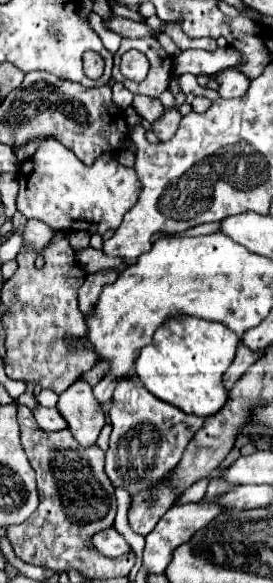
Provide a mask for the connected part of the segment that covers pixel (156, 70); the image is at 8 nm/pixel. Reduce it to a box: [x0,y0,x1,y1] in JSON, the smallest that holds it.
[113,38,173,98]

